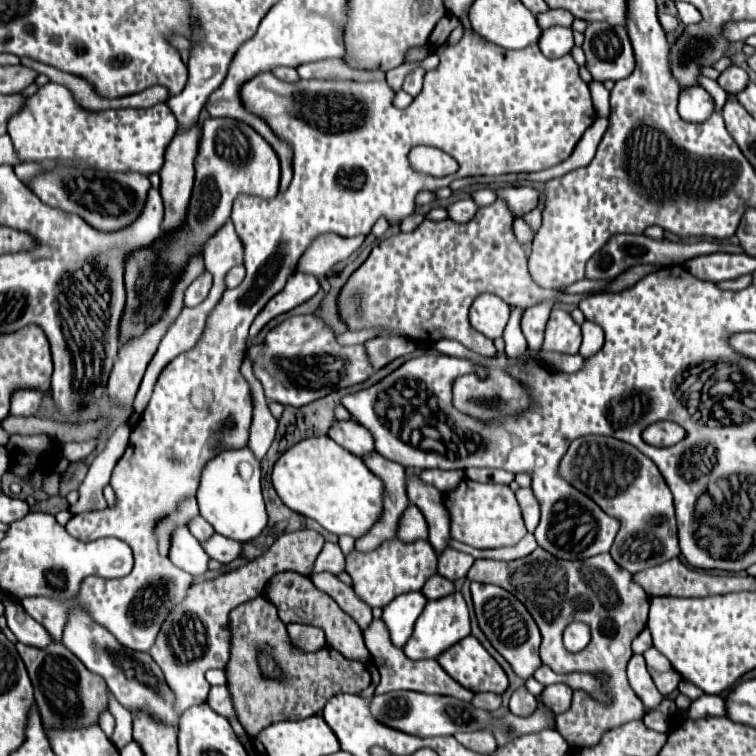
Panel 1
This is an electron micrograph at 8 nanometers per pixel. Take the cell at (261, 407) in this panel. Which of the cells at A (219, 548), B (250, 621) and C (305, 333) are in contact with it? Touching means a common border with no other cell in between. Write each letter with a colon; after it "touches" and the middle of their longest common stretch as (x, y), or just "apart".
A: apart
B: apart
C: touches (257, 378)

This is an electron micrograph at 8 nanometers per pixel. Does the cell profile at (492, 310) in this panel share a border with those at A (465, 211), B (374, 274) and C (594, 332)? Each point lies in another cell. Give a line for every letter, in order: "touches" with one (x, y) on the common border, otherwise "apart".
A: apart
B: touches (469, 310)
C: apart

